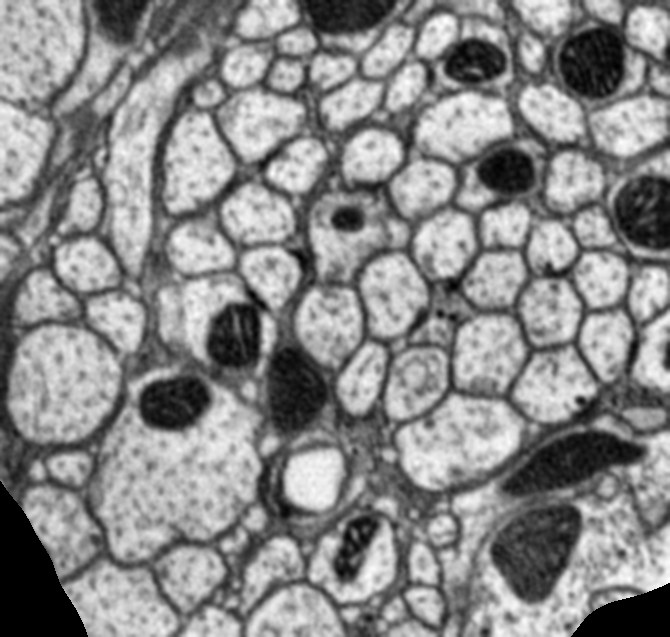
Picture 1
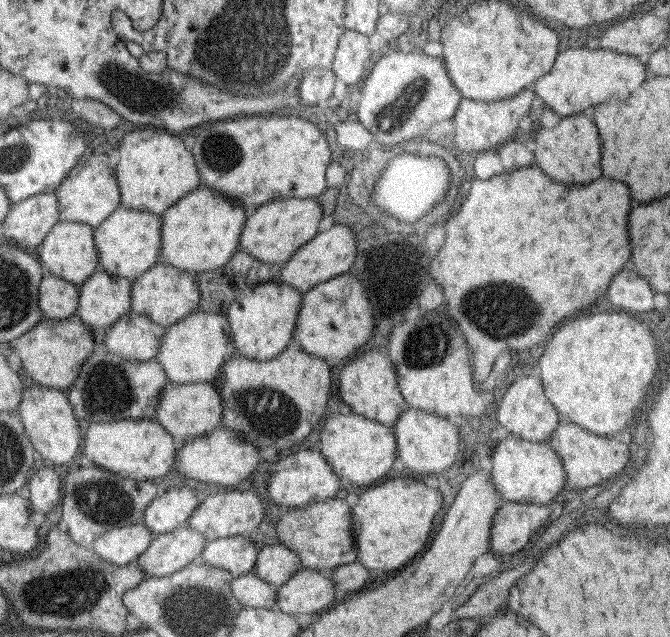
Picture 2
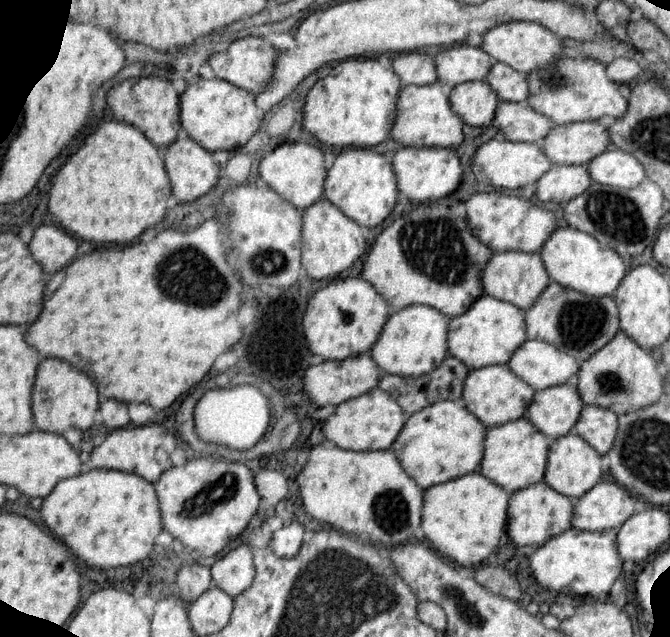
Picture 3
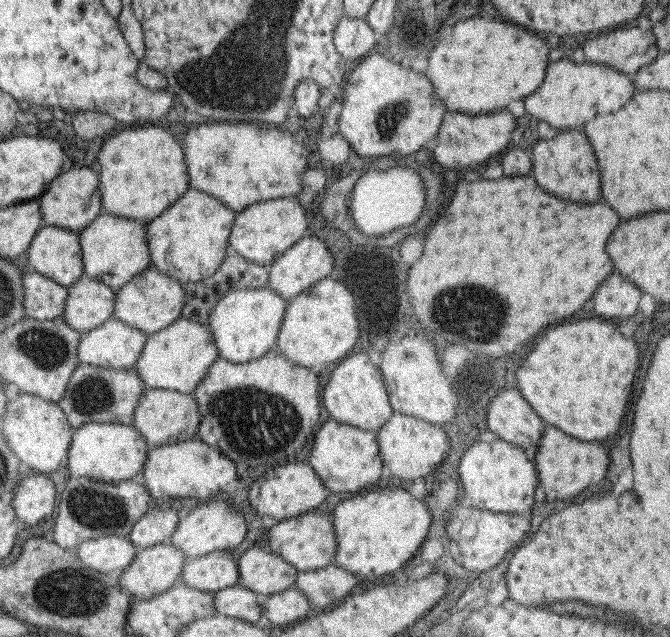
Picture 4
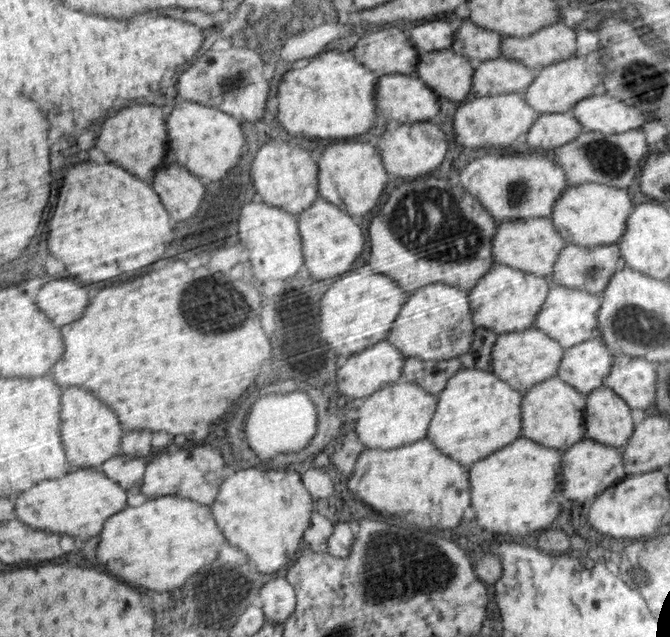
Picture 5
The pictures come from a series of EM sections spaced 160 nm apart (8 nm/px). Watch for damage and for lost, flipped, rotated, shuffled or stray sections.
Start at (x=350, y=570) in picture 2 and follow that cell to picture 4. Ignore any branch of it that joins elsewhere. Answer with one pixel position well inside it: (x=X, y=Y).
(x=324, y=587)

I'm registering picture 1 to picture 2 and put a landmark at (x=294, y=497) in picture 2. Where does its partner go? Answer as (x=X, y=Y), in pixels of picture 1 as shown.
(x=301, y=138)

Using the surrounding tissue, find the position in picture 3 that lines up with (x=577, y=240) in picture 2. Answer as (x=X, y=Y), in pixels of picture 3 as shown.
(x=81, y=316)

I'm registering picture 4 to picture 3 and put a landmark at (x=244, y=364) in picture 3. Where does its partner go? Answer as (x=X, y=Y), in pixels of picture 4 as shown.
(x=407, y=246)

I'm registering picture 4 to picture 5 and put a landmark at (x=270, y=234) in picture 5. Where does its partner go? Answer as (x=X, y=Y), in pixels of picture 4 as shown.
(x=411, y=393)

